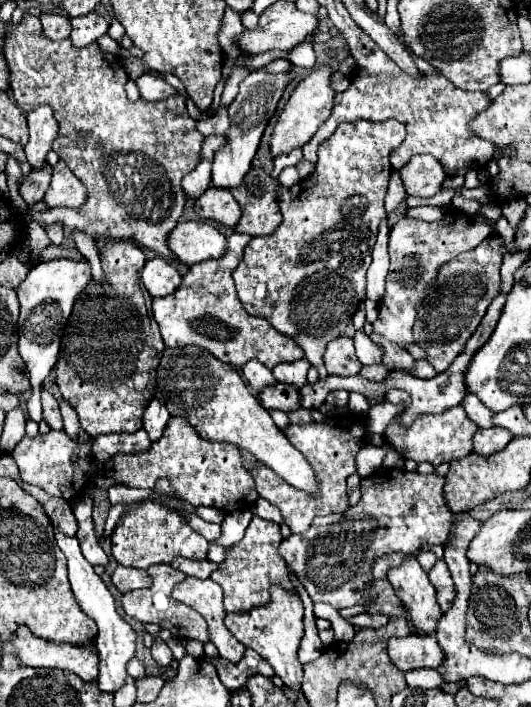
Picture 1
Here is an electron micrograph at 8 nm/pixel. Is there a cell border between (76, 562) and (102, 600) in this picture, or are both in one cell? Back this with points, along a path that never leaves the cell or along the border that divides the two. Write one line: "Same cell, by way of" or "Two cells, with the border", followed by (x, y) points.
Same cell, by way of (93, 597)

